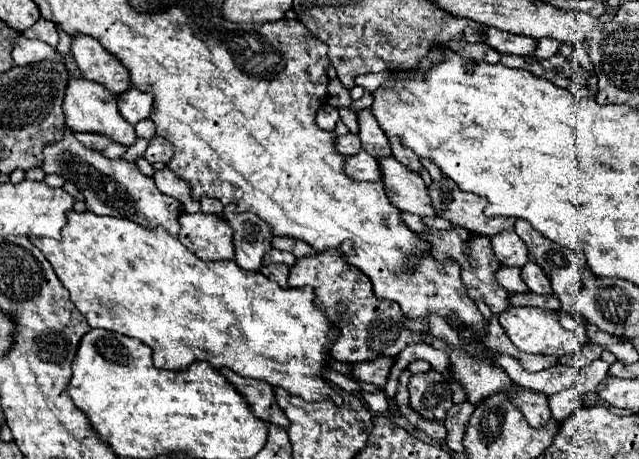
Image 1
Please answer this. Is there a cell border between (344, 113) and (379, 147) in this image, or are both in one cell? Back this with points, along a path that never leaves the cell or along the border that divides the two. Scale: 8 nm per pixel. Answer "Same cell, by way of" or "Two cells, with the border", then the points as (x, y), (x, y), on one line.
Two cells, with the border (357, 114), (358, 125), (360, 128), (360, 132), (358, 133), (358, 135)

